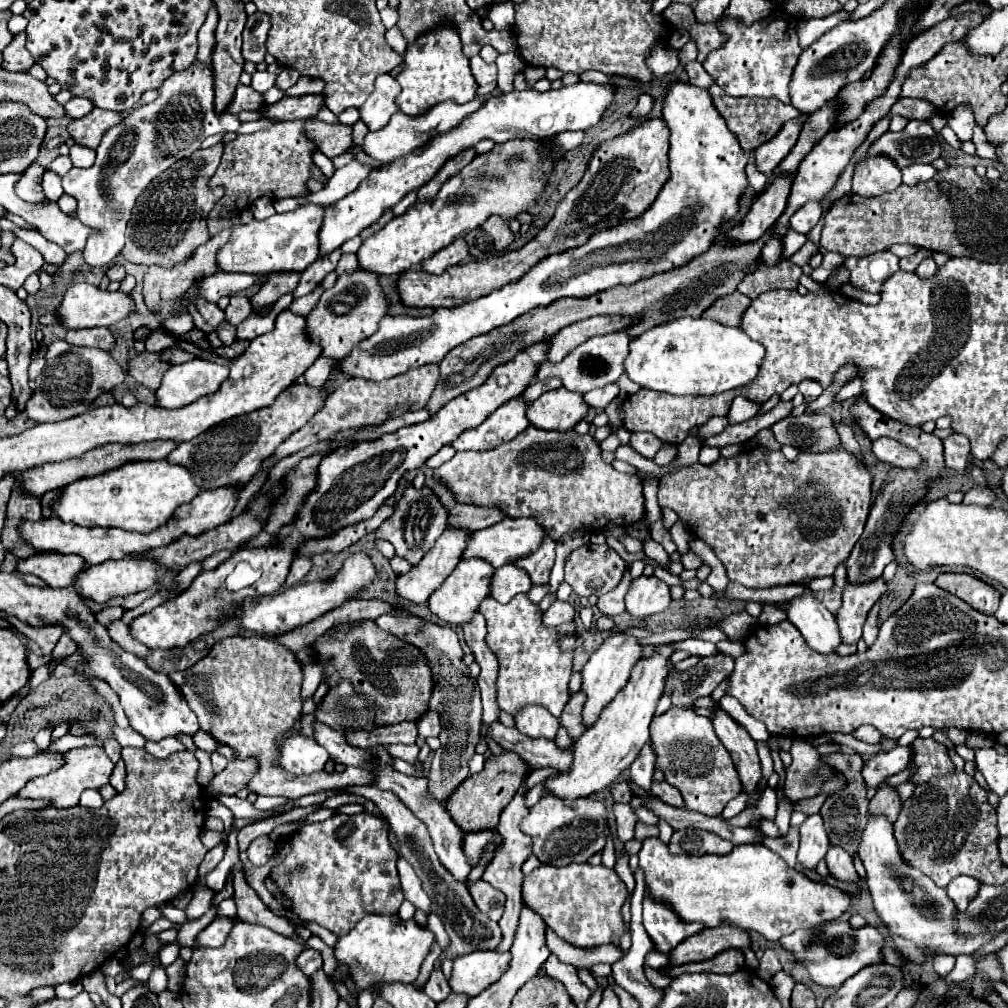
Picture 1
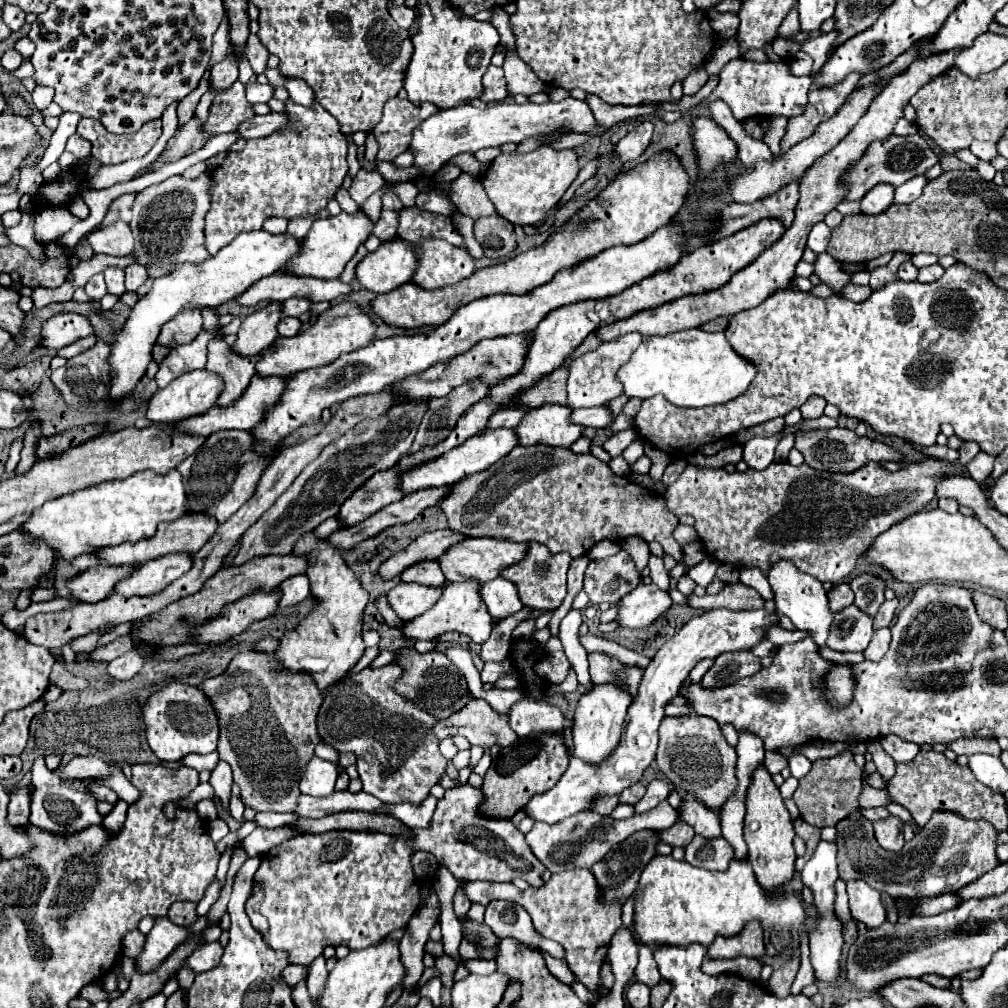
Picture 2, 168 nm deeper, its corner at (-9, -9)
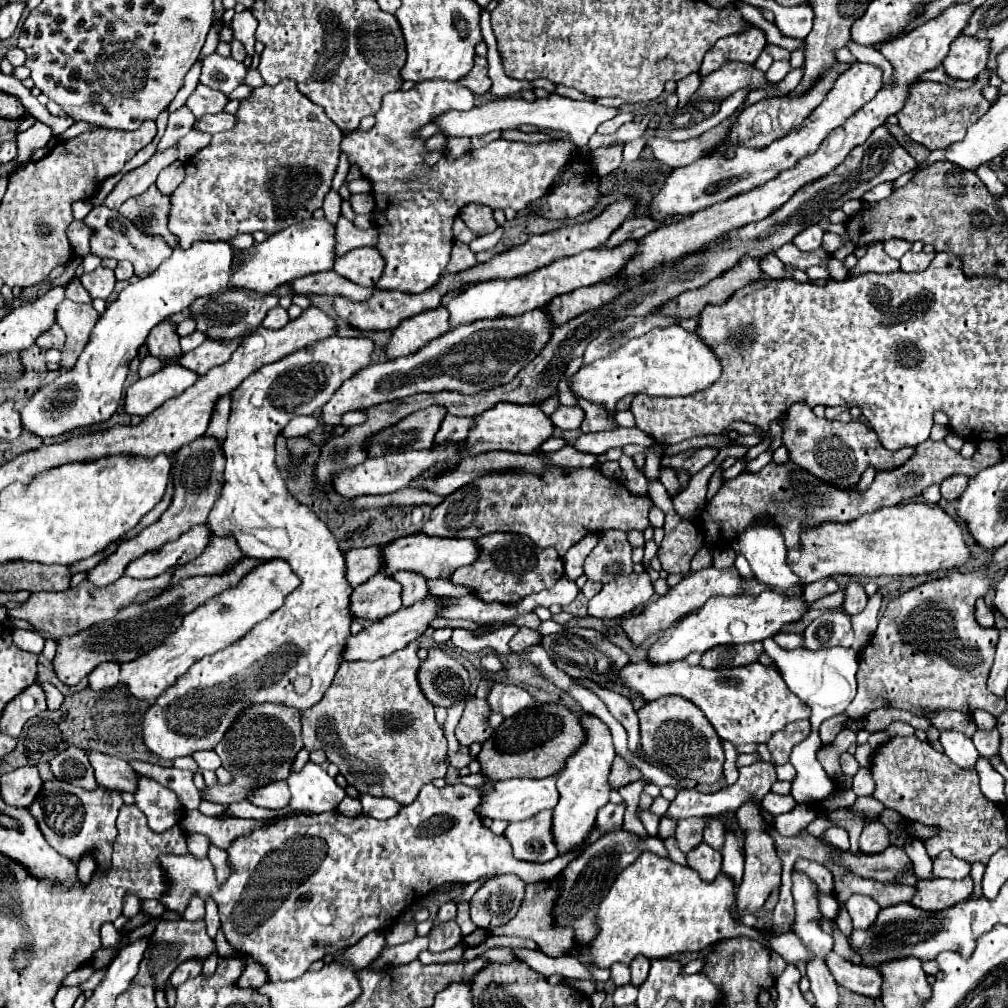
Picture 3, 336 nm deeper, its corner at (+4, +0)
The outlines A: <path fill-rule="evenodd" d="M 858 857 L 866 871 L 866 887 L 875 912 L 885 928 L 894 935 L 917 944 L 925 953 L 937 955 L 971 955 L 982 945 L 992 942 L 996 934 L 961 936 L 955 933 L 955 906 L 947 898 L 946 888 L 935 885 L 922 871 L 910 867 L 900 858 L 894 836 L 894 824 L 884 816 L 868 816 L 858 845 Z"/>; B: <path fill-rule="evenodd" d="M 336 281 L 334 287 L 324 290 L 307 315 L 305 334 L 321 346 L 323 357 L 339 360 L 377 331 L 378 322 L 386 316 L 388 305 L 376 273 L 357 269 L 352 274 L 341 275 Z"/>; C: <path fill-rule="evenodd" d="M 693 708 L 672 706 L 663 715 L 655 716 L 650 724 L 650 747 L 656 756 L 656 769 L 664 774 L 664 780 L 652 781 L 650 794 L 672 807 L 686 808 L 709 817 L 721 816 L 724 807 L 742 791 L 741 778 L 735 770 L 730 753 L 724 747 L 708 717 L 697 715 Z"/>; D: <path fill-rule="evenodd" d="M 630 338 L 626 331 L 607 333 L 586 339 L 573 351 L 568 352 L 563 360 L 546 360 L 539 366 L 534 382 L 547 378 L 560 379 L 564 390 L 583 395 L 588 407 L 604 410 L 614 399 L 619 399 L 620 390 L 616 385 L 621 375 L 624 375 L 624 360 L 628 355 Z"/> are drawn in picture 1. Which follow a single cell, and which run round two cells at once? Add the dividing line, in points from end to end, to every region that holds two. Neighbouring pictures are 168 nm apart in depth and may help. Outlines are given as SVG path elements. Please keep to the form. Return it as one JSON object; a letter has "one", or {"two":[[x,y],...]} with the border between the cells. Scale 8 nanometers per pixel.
{"A":"one","B":"one","C":{"two":[[664,780],[672,784],[679,791],[686,807]]},"D":{"two":[[615,383],[609,383],[582,394]]}}

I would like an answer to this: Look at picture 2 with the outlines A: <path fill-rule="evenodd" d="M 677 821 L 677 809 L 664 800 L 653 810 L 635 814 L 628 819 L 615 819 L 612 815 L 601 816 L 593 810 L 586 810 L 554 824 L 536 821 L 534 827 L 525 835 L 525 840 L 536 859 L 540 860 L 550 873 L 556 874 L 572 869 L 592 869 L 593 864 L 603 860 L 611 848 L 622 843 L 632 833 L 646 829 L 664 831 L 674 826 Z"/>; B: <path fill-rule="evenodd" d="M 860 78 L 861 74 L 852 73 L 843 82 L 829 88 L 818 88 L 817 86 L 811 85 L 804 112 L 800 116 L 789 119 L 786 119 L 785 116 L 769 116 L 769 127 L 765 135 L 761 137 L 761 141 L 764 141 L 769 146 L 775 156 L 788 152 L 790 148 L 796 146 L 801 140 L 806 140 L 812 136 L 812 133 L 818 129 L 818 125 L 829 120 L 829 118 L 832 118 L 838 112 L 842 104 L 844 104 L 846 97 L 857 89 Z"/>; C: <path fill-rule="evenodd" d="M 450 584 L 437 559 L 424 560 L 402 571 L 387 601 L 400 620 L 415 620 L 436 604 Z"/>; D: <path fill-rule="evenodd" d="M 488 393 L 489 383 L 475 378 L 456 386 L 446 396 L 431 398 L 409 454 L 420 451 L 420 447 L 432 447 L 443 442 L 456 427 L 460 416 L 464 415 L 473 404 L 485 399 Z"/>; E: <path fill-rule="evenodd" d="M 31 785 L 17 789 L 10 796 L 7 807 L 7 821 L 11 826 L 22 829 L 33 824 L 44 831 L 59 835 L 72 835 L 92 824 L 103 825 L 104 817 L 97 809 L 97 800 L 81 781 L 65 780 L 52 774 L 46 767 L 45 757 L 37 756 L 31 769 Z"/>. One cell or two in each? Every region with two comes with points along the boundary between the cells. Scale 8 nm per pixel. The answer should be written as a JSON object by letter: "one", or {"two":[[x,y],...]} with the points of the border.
{"A":"one","B":{"two":[[788,119],[779,141],[779,154]]},"C":{"two":[[399,581],[423,583],[426,586],[438,586],[445,581]]},"D":"one","E":{"two":[[31,785],[30,804],[29,823]]}}

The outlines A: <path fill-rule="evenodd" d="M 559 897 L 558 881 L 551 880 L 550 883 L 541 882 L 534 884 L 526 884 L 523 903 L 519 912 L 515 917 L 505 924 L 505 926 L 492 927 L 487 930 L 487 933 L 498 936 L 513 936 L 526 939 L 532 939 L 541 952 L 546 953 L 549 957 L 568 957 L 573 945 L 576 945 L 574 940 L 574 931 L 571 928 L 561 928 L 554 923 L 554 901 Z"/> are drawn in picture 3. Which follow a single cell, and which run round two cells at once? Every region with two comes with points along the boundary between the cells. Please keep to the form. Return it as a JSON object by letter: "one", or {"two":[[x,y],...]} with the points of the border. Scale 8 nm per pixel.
{"A":"one"}

